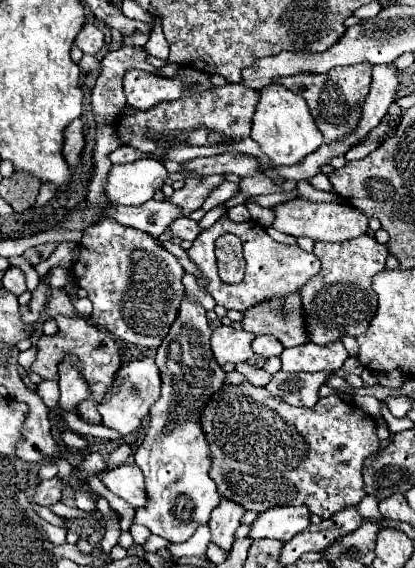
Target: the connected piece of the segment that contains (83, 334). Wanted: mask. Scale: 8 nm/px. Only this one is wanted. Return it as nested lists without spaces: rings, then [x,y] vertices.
[[[56,316],[58,322],[58,334],[54,336],[46,336],[46,344],[38,344],[38,356],[30,368],[30,372],[42,376],[42,380],[58,380],[58,364],[64,360],[64,356],[74,356],[78,358],[76,368],[82,370],[80,374],[84,376],[84,380],[90,386],[92,396],[86,398],[84,402],[78,404],[78,416],[88,422],[88,424],[100,424],[102,416],[98,412],[98,404],[104,400],[106,392],[110,390],[110,382],[114,382],[116,372],[122,364],[122,356],[120,350],[116,346],[116,340],[112,334],[106,334],[102,330],[98,330],[96,326],[92,326],[88,320],[84,318],[66,318],[66,316]]]

